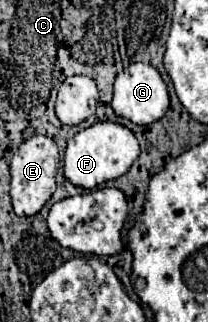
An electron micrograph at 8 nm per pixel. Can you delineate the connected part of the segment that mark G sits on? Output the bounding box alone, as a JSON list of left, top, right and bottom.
[113,63,169,125]

